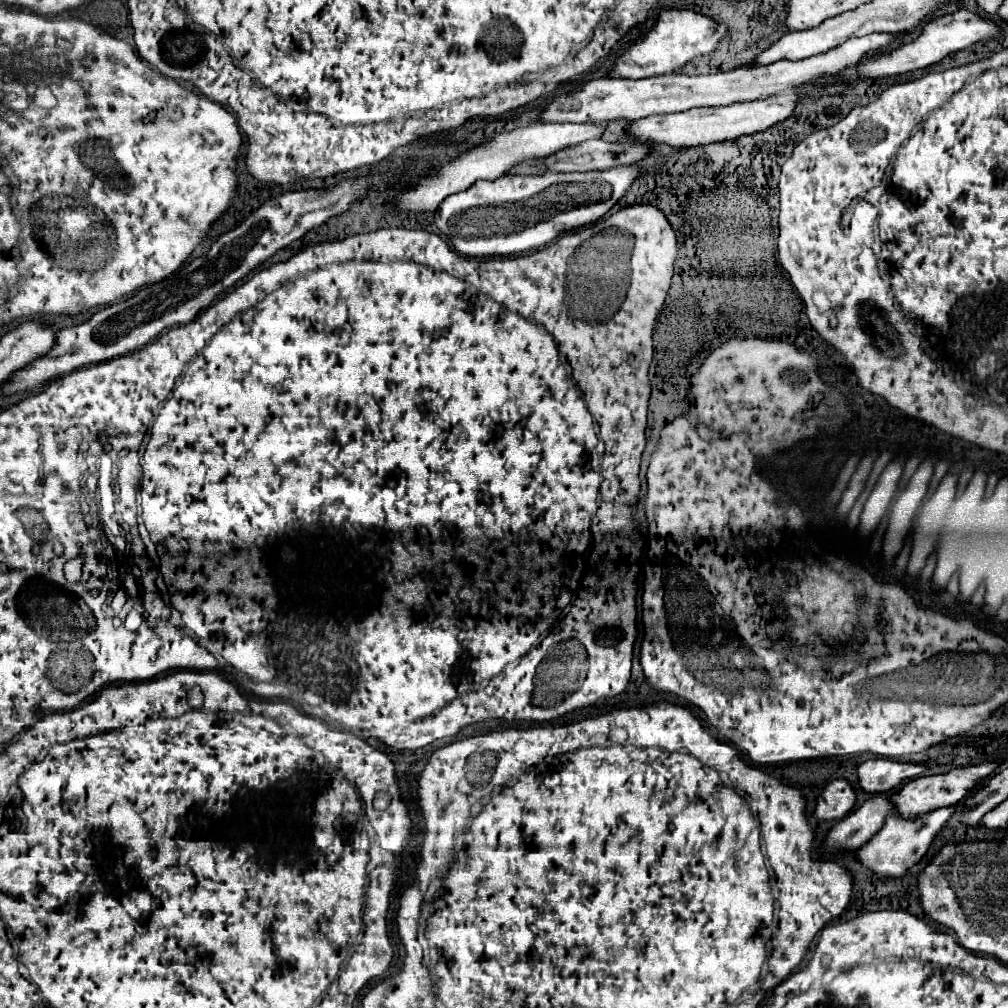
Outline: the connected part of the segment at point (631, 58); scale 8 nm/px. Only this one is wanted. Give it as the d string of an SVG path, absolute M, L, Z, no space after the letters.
M662 9L658 13L658 19L654 23L654 29L650 29L640 41L634 41L616 61L614 67L608 71L608 79L640 79L640 77L656 77L666 75L682 69L688 61L694 57L704 57L716 51L716 47L730 35L730 29L724 23L716 23L712 17L690 11L690 9Z

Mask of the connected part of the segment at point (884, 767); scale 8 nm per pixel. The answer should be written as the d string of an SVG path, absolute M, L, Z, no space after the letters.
M870 759L858 767L860 787L868 793L890 793L904 781L922 775L928 767L922 763L902 763L894 759Z

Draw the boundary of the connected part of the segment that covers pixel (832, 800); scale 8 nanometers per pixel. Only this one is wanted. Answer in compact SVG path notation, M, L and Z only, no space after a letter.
M836 779L818 797L814 815L826 821L844 819L856 805L856 791L848 779Z

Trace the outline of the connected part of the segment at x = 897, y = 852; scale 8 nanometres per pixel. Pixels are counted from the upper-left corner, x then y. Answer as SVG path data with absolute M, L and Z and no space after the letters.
M956 805L950 807L940 807L934 811L928 811L924 815L918 815L918 819L904 819L898 815L898 811L892 811L884 823L884 827L880 829L880 833L876 833L868 845L864 845L862 849L856 851L856 857L874 873L882 875L882 877L900 877L904 875L912 865L916 865L924 853L928 851L930 843L934 841L934 837L942 831L942 827L946 825L946 821L954 815Z

